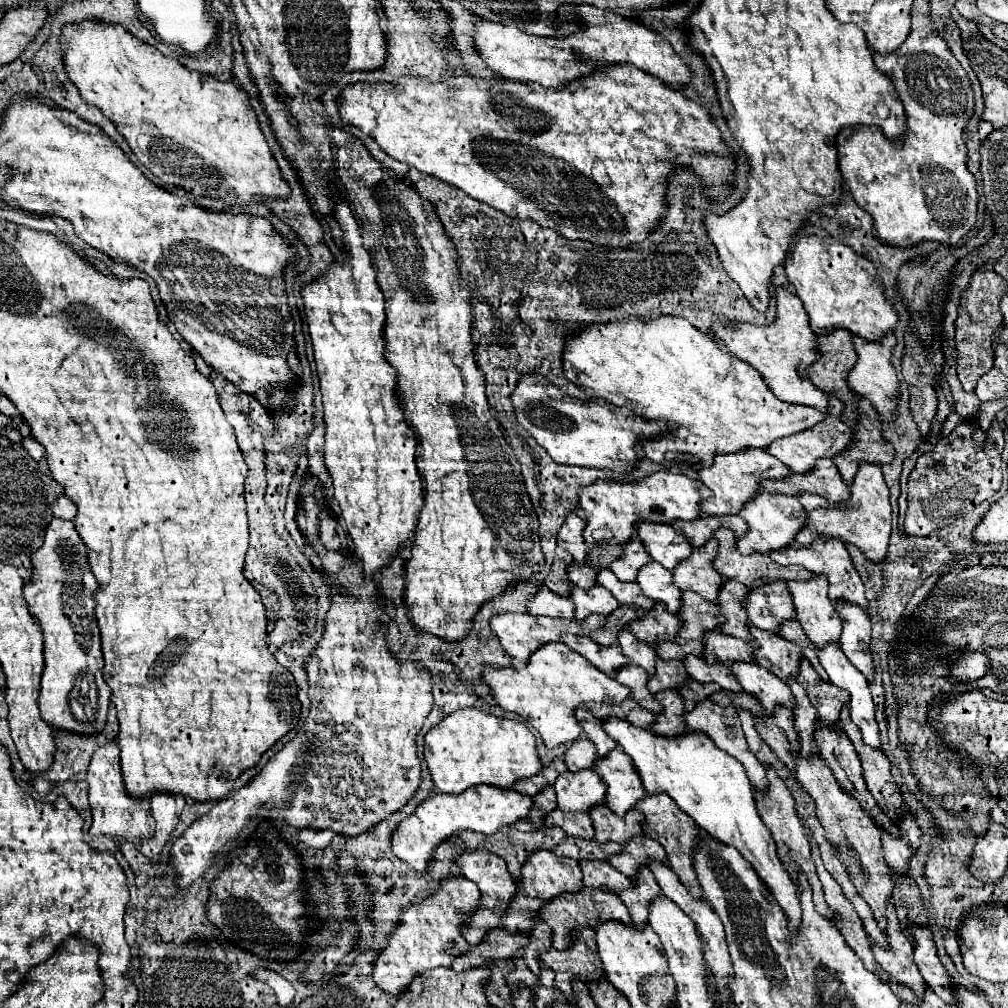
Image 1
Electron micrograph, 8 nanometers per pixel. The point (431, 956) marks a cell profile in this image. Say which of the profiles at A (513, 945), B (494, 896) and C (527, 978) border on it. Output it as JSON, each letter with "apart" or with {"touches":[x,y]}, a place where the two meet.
{"A":{"touches":[460,956]},"B":{"touches":[474,912]},"C":"apart"}

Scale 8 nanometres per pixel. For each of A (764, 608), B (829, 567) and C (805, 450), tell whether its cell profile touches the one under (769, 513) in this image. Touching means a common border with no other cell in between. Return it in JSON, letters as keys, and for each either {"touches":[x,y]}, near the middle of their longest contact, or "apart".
{"A":"apart","B":{"touches":[781,548]},"C":"apart"}

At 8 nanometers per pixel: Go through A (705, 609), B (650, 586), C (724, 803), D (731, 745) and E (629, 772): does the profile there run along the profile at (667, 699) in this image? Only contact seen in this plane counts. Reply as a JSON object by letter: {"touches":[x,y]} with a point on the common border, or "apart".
{"A":"apart","B":"apart","C":{"touches":[666,736]},"D":{"touches":[685,720]},"E":"apart"}

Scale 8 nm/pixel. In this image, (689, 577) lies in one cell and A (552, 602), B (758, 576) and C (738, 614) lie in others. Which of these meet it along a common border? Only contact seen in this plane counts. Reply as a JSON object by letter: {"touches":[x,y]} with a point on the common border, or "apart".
{"A":"apart","B":{"touches":[715,559]},"C":{"touches":[719,591]}}

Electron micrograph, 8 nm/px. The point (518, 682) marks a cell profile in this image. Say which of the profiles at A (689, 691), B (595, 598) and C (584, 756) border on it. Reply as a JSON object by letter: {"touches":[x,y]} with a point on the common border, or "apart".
{"A":"apart","B":"apart","C":{"touches":[575,740]}}

